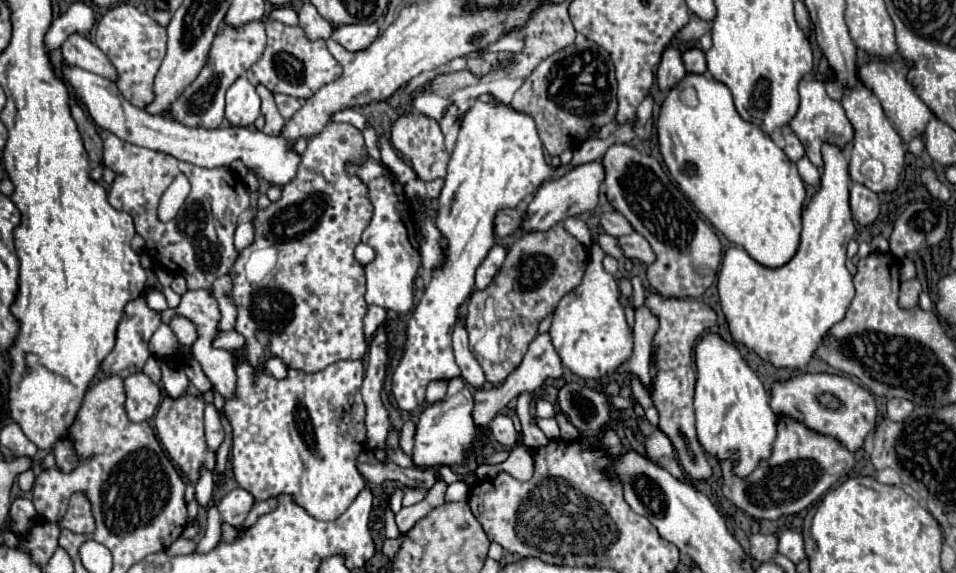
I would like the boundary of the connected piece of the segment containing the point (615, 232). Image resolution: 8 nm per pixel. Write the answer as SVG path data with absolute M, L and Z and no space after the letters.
M607 212L607 214L601 214L599 224L601 224L601 228L605 230L605 234L615 236L615 238L633 232L631 224L629 224L629 222L627 222L619 212Z

